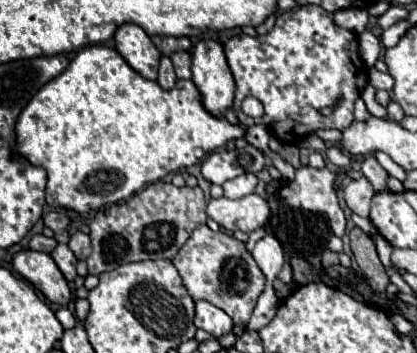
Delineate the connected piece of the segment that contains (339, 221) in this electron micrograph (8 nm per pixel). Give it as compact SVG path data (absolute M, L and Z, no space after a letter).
M303 166L297 170L293 182L287 182L281 188L281 198L285 204L317 214L325 214L329 218L329 226L335 236L345 234L345 212L339 206L339 198L335 192L335 174L327 168L315 170L311 166Z

